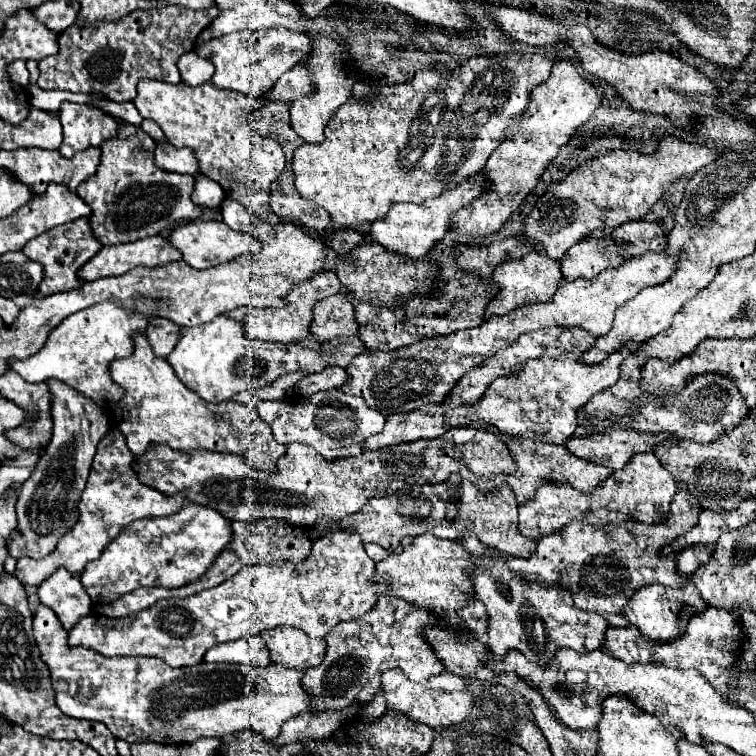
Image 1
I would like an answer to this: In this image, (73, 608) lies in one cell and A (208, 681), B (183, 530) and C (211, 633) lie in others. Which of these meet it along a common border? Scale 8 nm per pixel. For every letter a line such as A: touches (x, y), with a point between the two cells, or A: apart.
A: touches (55, 616)
B: touches (86, 592)
C: touches (78, 620)

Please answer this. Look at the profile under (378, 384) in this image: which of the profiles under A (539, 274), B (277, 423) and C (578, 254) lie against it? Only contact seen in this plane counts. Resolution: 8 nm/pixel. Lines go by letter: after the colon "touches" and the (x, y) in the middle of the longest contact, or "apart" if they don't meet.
A: touches (526, 303)
B: touches (364, 401)
C: touches (613, 267)

